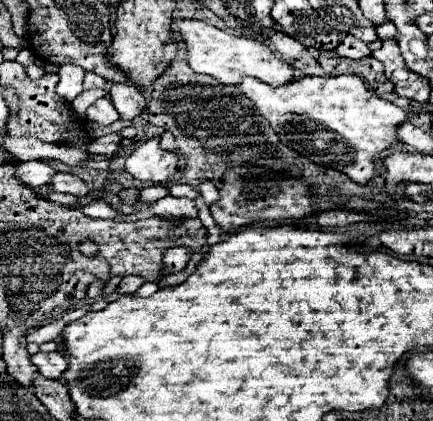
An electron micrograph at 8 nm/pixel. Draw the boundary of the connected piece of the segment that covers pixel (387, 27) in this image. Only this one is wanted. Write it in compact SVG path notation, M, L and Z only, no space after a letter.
M388 20L388 22L384 22L384 24L380 24L378 28L376 28L376 32L378 32L378 38L380 40L386 40L386 38L398 38L398 32L396 32L396 26Z

